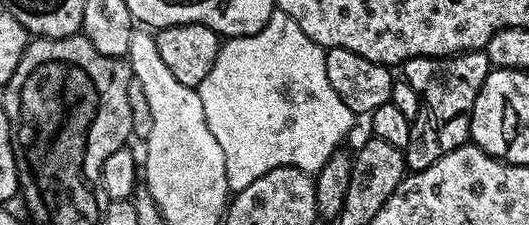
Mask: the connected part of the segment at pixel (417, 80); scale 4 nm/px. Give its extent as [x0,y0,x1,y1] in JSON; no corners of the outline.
[401,50,492,172]

